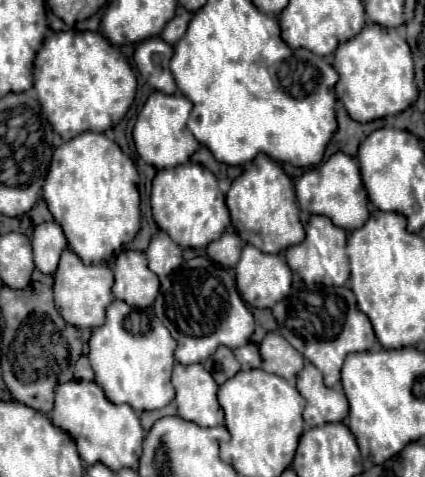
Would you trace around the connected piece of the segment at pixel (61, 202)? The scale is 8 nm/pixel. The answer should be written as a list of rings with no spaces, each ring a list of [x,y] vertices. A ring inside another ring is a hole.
[[[84,131],[78,137],[60,143],[50,161],[42,197],[62,227],[68,247],[86,265],[104,263],[114,251],[120,251],[140,229],[138,171],[128,155],[106,133]]]

